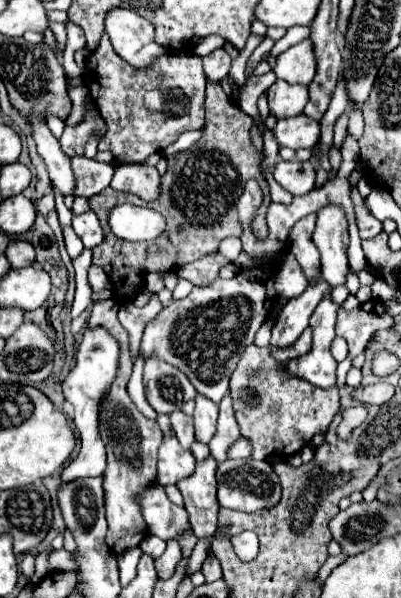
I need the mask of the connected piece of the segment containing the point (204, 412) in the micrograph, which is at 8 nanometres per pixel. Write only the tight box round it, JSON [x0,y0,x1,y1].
[194,395,218,443]

